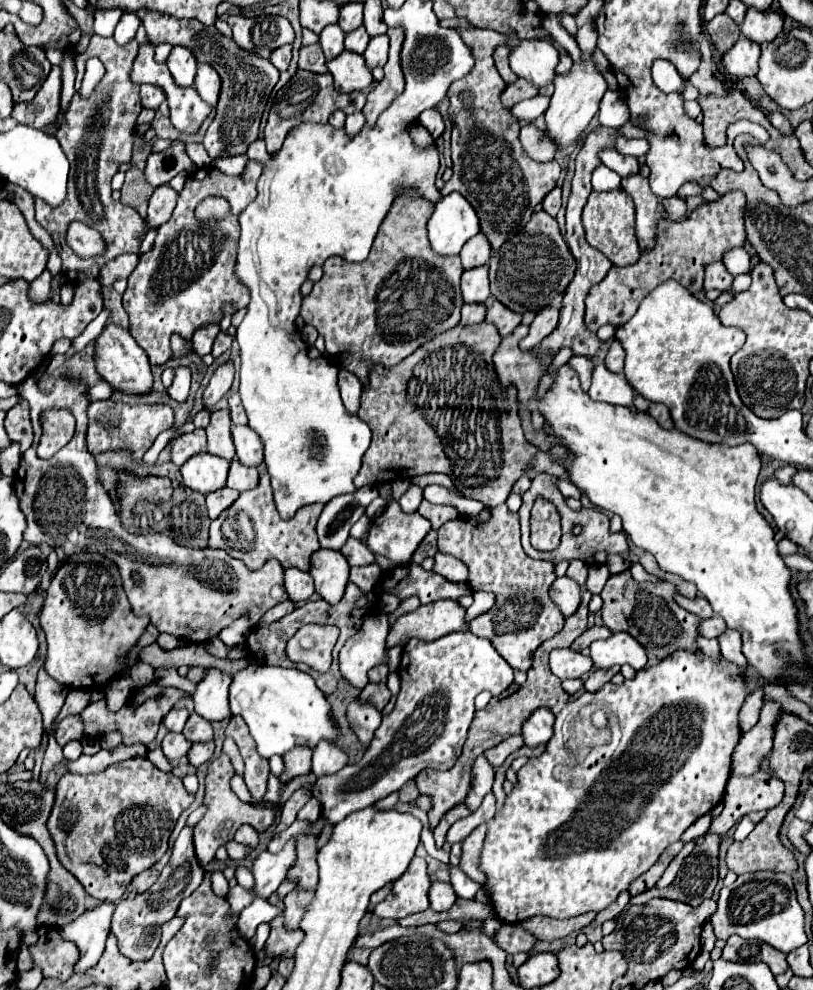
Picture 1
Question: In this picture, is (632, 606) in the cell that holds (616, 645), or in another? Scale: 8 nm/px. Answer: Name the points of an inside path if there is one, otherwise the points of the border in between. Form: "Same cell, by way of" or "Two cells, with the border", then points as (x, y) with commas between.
Two cells, with the border (613, 634), (622, 631), (630, 633), (634, 639), (638, 640), (640, 645), (644, 646), (647, 654)

